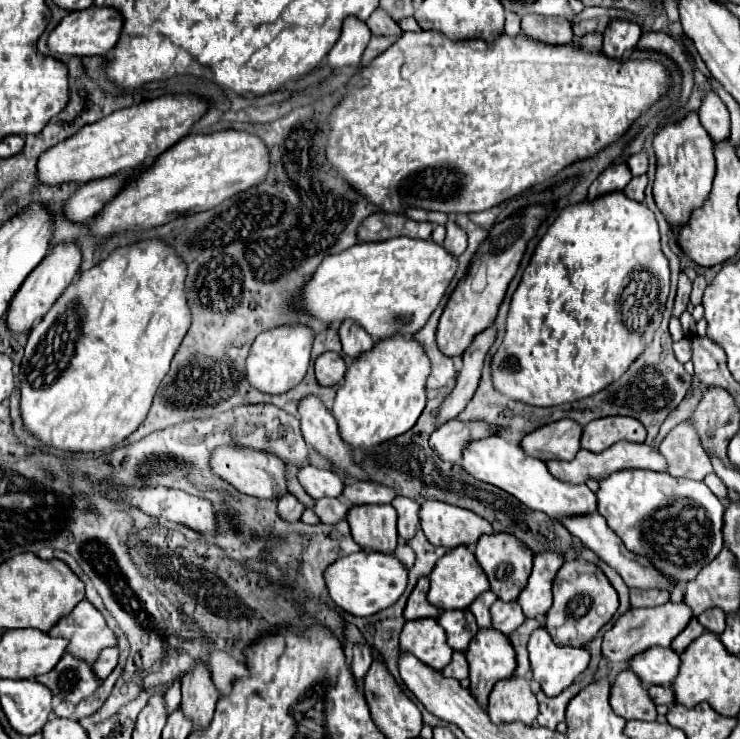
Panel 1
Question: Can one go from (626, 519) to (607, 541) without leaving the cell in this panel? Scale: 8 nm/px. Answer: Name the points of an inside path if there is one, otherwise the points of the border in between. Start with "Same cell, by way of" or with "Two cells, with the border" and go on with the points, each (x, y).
Two cells, with the border (597, 510), (606, 519), (608, 527), (622, 540), (626, 549), (633, 551), (636, 555), (648, 558), (649, 562), (657, 568)

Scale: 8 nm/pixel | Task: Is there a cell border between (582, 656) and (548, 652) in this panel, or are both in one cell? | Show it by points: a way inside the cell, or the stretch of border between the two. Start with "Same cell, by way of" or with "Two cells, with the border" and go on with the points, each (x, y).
Same cell, by way of (565, 658)

